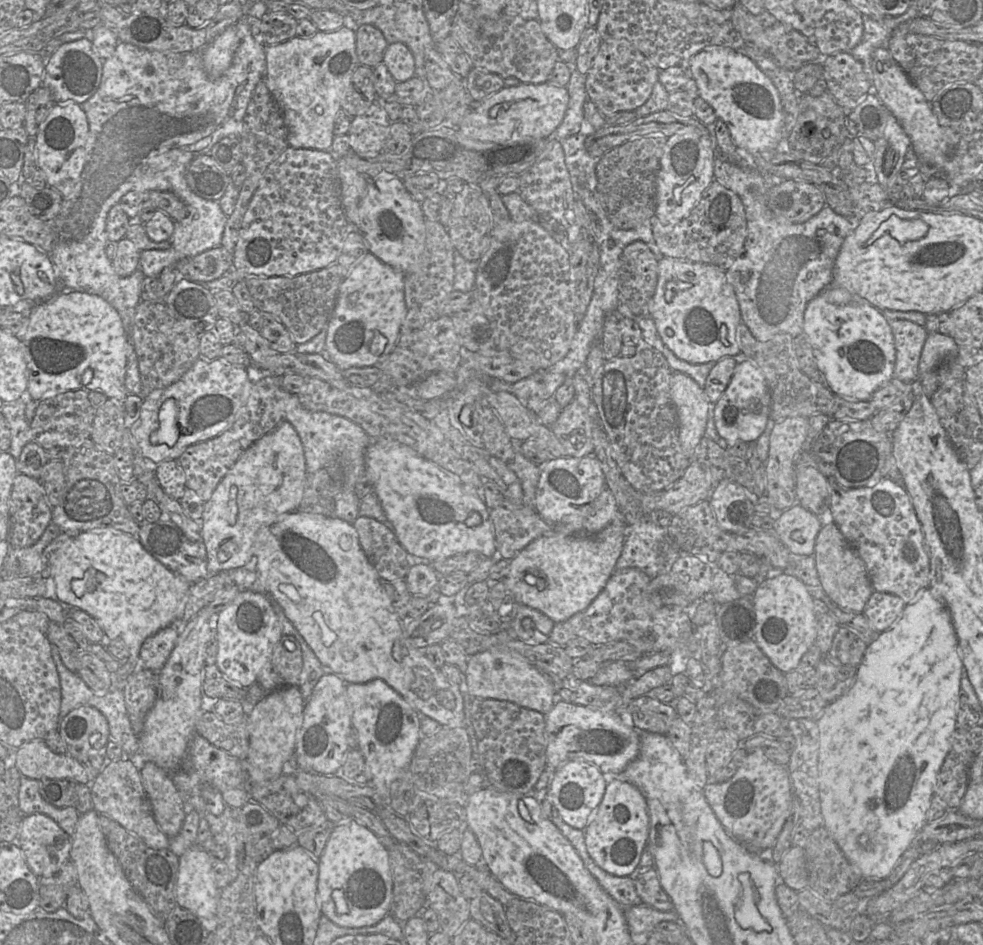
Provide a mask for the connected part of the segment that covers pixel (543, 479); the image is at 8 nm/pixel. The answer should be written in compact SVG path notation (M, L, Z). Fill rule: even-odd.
M594 455L559 457L548 460L540 467L534 508L547 522L558 522L565 516L586 516L592 503L607 487L599 460Z

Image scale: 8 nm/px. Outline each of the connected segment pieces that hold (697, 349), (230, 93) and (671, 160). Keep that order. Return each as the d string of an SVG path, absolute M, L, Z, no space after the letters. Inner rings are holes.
M662 257L658 261L658 281L649 310L663 343L679 359L691 364L717 362L726 356L733 357L737 363L747 359L740 353L736 338L737 326L742 322L738 300L726 278L726 272L721 268L711 264Z
M251 32L247 33L242 38L237 51L235 52L231 66L219 78L213 79L206 73L204 69L203 51L191 53L157 52L139 48L128 43L119 42L112 57L107 60L103 60L102 77L97 92L81 105L87 116L89 124L86 162L80 176L80 180L73 188L72 193L68 197L64 198L60 213L51 223L54 227L54 231L56 232L56 242L52 252L50 253L50 258L56 269L56 278L60 283L60 288L65 288L66 291L80 291L98 295L105 299L119 313L124 328L129 336L129 341L127 343L127 366L125 375L125 387L128 394L140 396L142 393L138 359L131 340L131 328L136 307L141 302L142 283L145 275L140 268L140 264L139 267L128 277L121 277L115 272L112 262L106 255L106 245L109 242L106 231L108 213L110 209L114 205L120 203L122 197L130 191L151 192L162 189L172 189L177 183L182 183L183 186L187 186L186 170L194 158L199 155L209 154L212 147L225 137L236 136L240 138L243 131L243 119L252 93L258 82L264 79L266 71L266 47L267 46L264 44L259 44L256 42Z
M686 127L667 138L660 168L657 173L655 215L663 224L674 225L684 219L700 201L703 192L714 180L715 150L709 136L704 136L697 128Z

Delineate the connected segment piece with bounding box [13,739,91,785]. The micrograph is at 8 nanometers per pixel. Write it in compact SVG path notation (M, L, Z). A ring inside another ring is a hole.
M34 739L14 750L13 765L28 778L69 779L79 784L91 784L90 775L81 762L69 754L53 752L43 739Z

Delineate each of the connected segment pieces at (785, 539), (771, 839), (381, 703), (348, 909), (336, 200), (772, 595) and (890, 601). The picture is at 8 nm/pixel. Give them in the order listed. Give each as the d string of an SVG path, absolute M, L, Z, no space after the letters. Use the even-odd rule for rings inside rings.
M796 502L782 512L775 511L775 517L773 530L790 553L814 555L816 537L823 526L817 515Z
M762 751L748 752L728 781L710 781L703 793L726 831L751 851L770 850L791 811L792 784L787 766L773 762Z
M374 679L367 683L347 683L346 693L352 707L352 726L358 738L358 747L371 774L371 785L387 799L391 784L408 769L415 749L421 739L418 711L391 688L384 680Z
M352 819L335 824L318 858L320 911L338 926L373 926L390 912L392 875L388 849L368 828Z
M287 147L266 169L244 215L233 253L232 269L244 277L297 276L333 264L346 234L356 229L346 218L340 195L337 157L328 151Z
M775 572L759 582L754 594L755 613L755 642L770 662L781 672L795 670L808 649L816 641L816 617L814 613L813 597L806 585L794 576Z
M873 591L862 613L878 634L897 622L905 606L905 602L894 594Z

